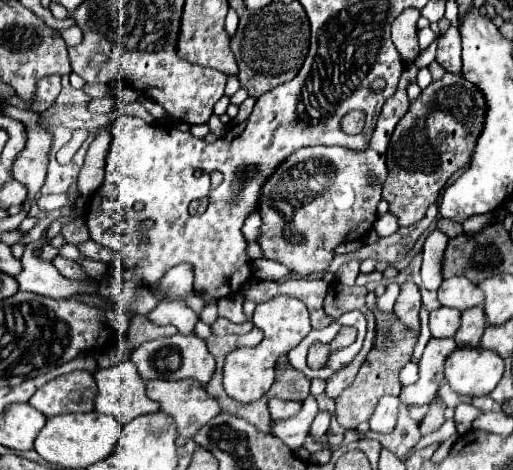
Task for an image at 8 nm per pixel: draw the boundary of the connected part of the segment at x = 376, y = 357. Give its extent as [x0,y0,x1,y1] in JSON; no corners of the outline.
[336,293,418,429]

